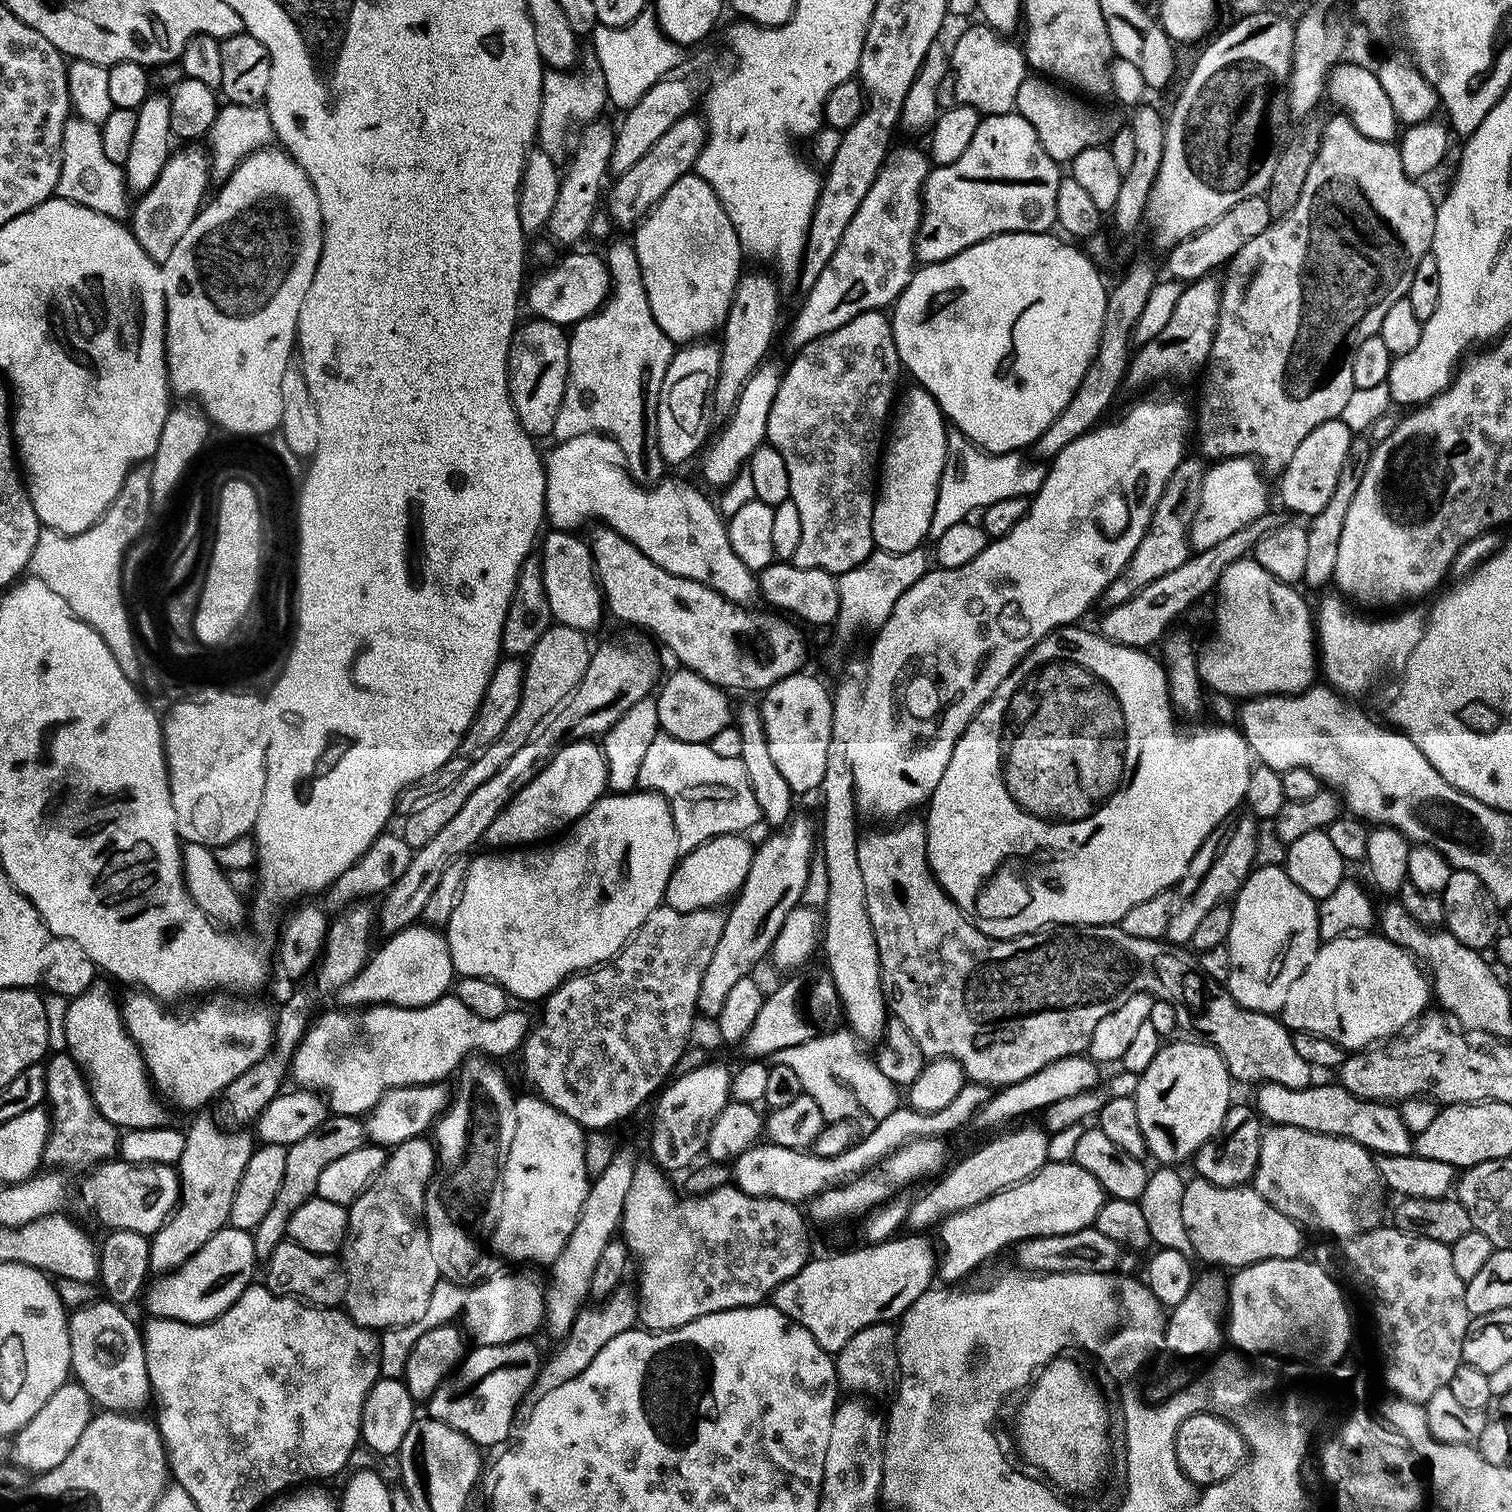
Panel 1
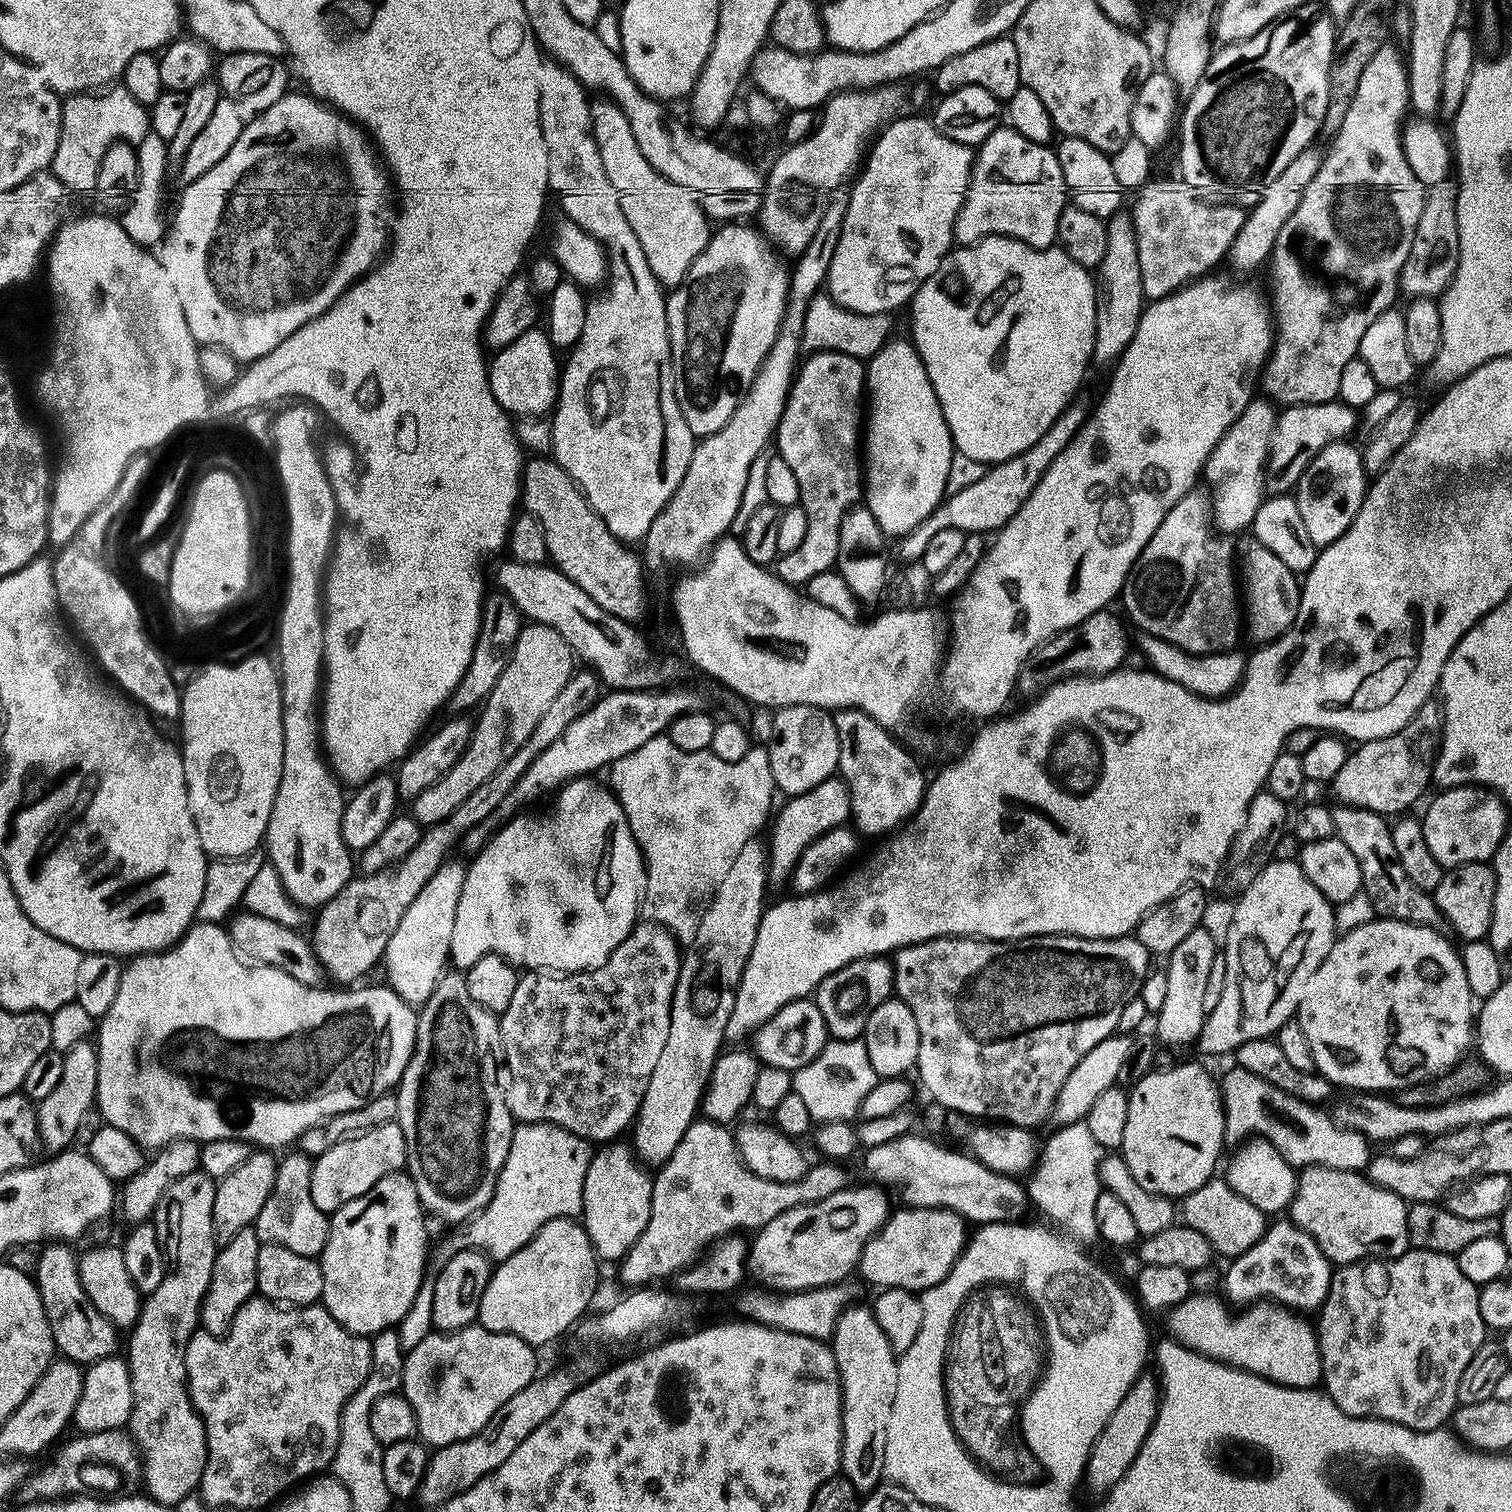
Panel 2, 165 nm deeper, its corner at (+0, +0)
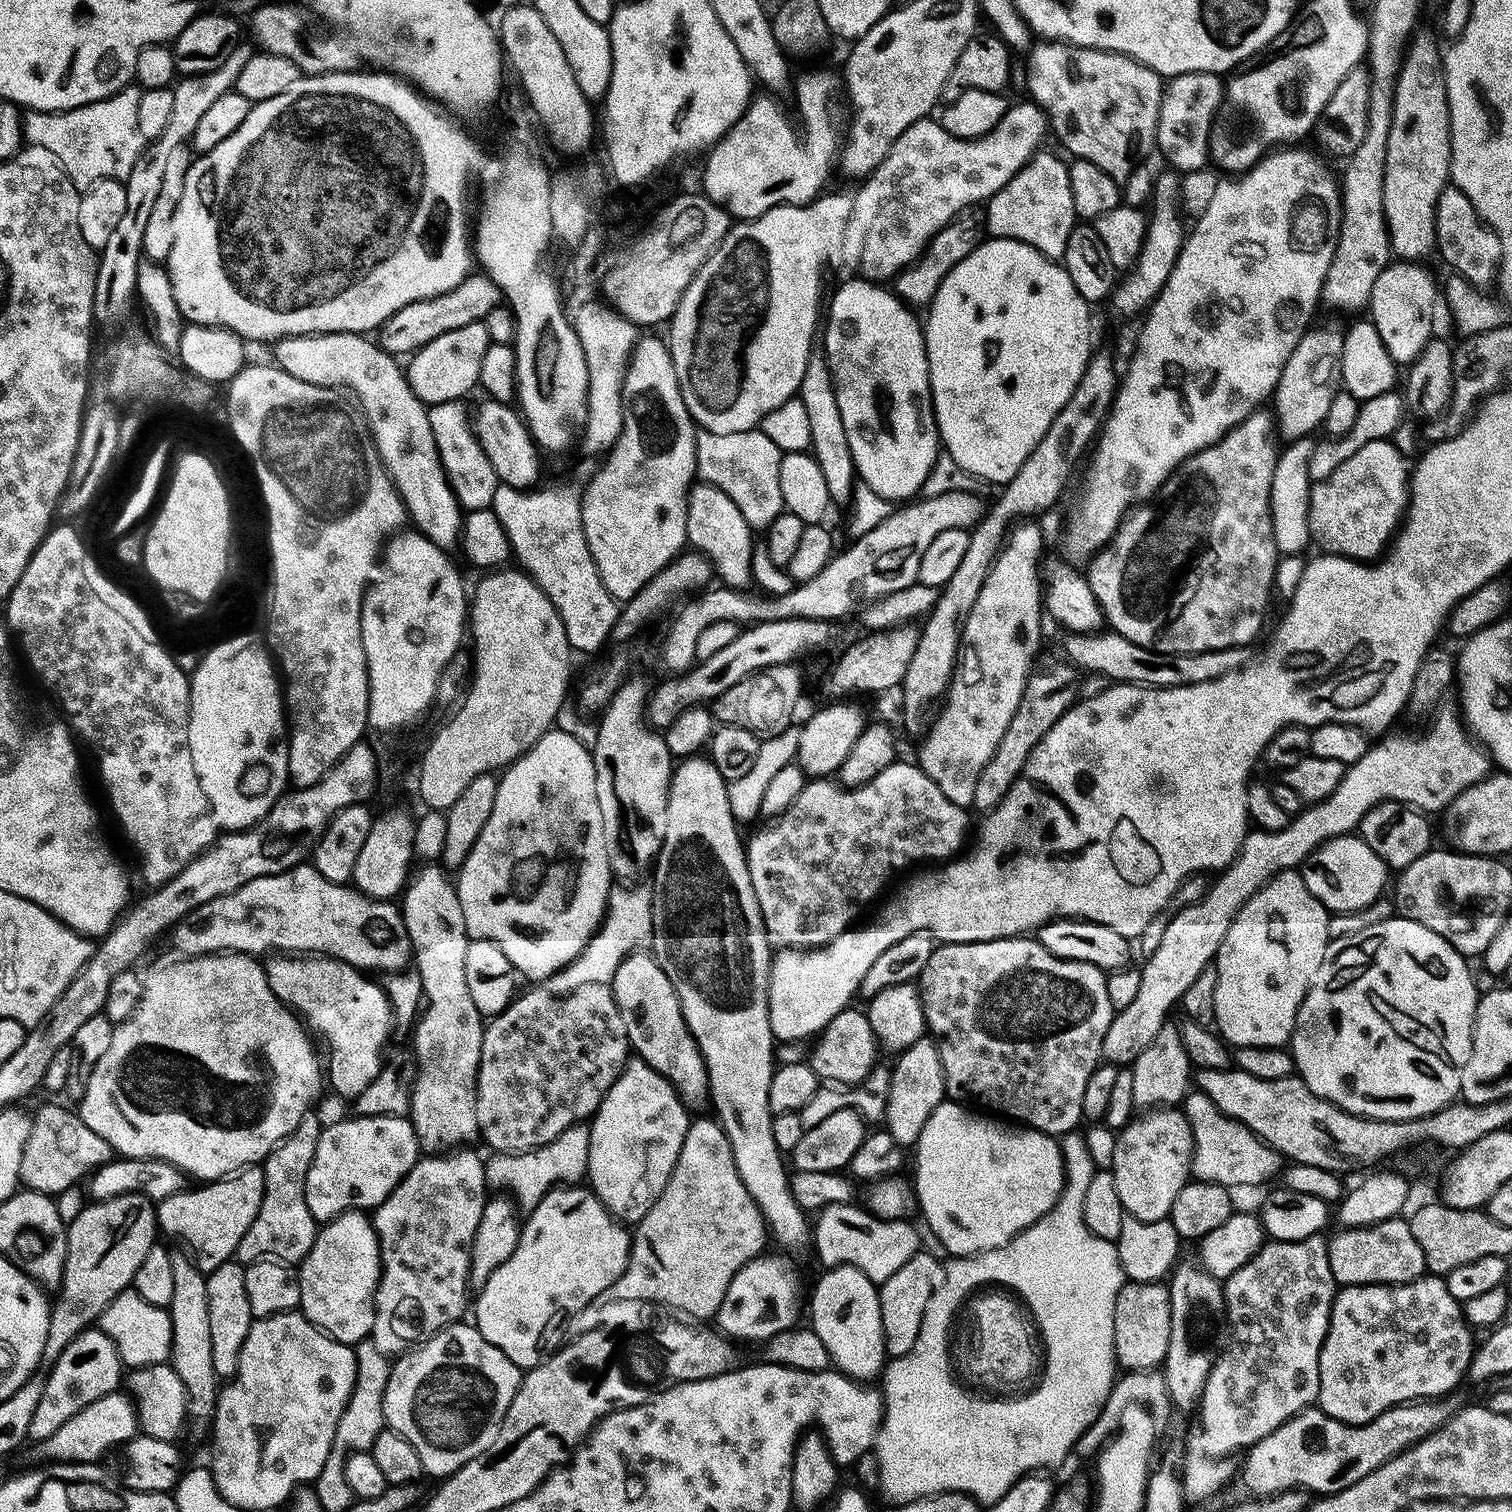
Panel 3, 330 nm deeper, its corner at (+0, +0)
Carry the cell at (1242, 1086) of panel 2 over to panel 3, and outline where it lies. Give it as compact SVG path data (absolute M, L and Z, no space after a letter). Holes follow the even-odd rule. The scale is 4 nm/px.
M1189 1091L1182 1101L1182 1111L1193 1130L1192 1176L1195 1179L1223 1184L1229 1190L1236 1190L1239 1184L1264 1184L1271 1176L1281 1175L1281 1154L1254 1135L1242 1122L1226 1115L1205 1092Z

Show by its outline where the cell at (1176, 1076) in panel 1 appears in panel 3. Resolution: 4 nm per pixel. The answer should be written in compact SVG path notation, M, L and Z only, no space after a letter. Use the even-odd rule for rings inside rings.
M1178 1108L1153 1109L1141 1116L1140 1120L1133 1119L1117 1135L1121 1136L1112 1148L1110 1170L1114 1174L1114 1186L1118 1186L1118 1196L1122 1198L1125 1213L1142 1222L1158 1222L1171 1217L1178 1190L1182 1190L1182 1186L1186 1186L1192 1176L1193 1130L1188 1117Z

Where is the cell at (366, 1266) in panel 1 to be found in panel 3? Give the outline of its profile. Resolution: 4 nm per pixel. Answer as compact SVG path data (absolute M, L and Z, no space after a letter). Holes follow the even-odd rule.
M363 1211L344 1212L327 1221L317 1231L314 1246L304 1255L298 1264L300 1281L300 1307L306 1319L317 1324L328 1336L338 1342L355 1346L360 1340L369 1339L374 1326L376 1313L376 1287L380 1281L380 1243L376 1237L376 1228Z

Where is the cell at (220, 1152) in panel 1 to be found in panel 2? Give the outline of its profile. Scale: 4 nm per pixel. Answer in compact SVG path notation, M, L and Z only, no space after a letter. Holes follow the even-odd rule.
M197 1170L178 1178L162 1194L156 1204L154 1223L160 1248L164 1252L166 1271L158 1290L147 1293L140 1305L136 1323L130 1329L126 1363L132 1376L132 1413L126 1428L133 1445L138 1449L142 1461L142 1488L151 1499L160 1504L178 1506L186 1497L199 1489L200 1479L208 1461L208 1443L204 1424L188 1397L186 1378L186 1346L198 1331L200 1307L210 1286L210 1274L214 1274L214 1262L218 1251L218 1241L214 1230L214 1194L217 1181L203 1170Z

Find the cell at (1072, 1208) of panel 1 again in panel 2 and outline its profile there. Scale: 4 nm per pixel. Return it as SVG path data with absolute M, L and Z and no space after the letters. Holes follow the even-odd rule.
M901 1207L901 1212L893 1211L888 1220L866 1242L866 1246L860 1255L858 1265L859 1275L864 1275L872 1284L877 1284L877 1289L904 1288L908 1292L921 1293L926 1288L933 1288L938 1282L950 1274L954 1262L963 1254L970 1239L969 1229L963 1216L957 1212L951 1212L945 1208L913 1208Z

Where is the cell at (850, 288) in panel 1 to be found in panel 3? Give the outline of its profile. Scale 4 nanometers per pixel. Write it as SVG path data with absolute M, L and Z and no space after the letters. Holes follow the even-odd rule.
M1027 102L1028 104L1015 104L1013 103L1004 112L1004 117L998 122L998 126L994 126L984 136L978 136L975 140L959 140L958 137L952 136L944 129L943 123L936 118L925 118L914 122L910 126L906 126L906 130L902 130L902 134L894 142L894 146L890 146L890 150L886 154L884 161L872 171L871 176L867 177L863 181L864 186L861 188L860 193L856 192L855 199L855 213L854 219L850 225L850 236L854 241L856 239L856 252L860 255L860 268L865 277L873 282L888 282L903 272L905 268L911 267L919 260L920 255L923 254L928 243L931 242L934 237L940 231L943 230L947 224L951 224L953 220L957 219L961 215L960 212L963 208L968 208L971 204L983 205L988 201L998 190L1002 190L1002 186L1006 186L1006 182L1010 182L1010 178L1014 174L1018 174L1018 170L1022 170L1022 166L1026 166L1029 160L1041 151L1042 145L1040 144L1044 140L1044 135L1047 137L1050 132L1050 121L1048 115L1042 111L1038 105L1034 102Z

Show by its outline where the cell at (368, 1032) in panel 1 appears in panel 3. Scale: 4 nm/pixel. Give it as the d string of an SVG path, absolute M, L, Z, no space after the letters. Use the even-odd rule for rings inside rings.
M221 952L210 956L176 959L180 960L164 964L161 968L150 969L148 976L146 972L143 977L144 993L134 1014L113 1027L106 1054L102 1054L102 1058L98 1058L98 1062L92 1067L88 1085L84 1087L84 1094L78 1100L78 1114L82 1122L86 1122L86 1126L90 1126L94 1134L106 1138L113 1153L121 1157L129 1160L165 1160L189 1177L197 1176L197 1181L222 1180L239 1172L241 1168L259 1165L276 1149L280 1141L288 1138L305 1112L319 1098L320 1087L325 1087L326 1084L326 1072L322 1067L321 1057L320 1060L316 1057L309 1029L297 1013L273 994L268 985L268 975L253 957L242 952Z

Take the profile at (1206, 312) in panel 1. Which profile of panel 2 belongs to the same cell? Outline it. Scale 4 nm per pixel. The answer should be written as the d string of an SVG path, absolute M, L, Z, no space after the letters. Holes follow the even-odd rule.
M1313 146L1304 148L1297 154L1286 169L1282 170L1270 185L1266 186L1258 203L1253 205L1247 213L1246 220L1239 232L1236 234L1226 255L1226 262L1236 272L1252 272L1256 267L1263 264L1271 257L1273 249L1277 245L1278 234L1282 226L1289 220L1290 214L1297 209L1301 201L1301 194L1305 192L1306 186L1313 181L1313 177L1321 168L1324 154Z

